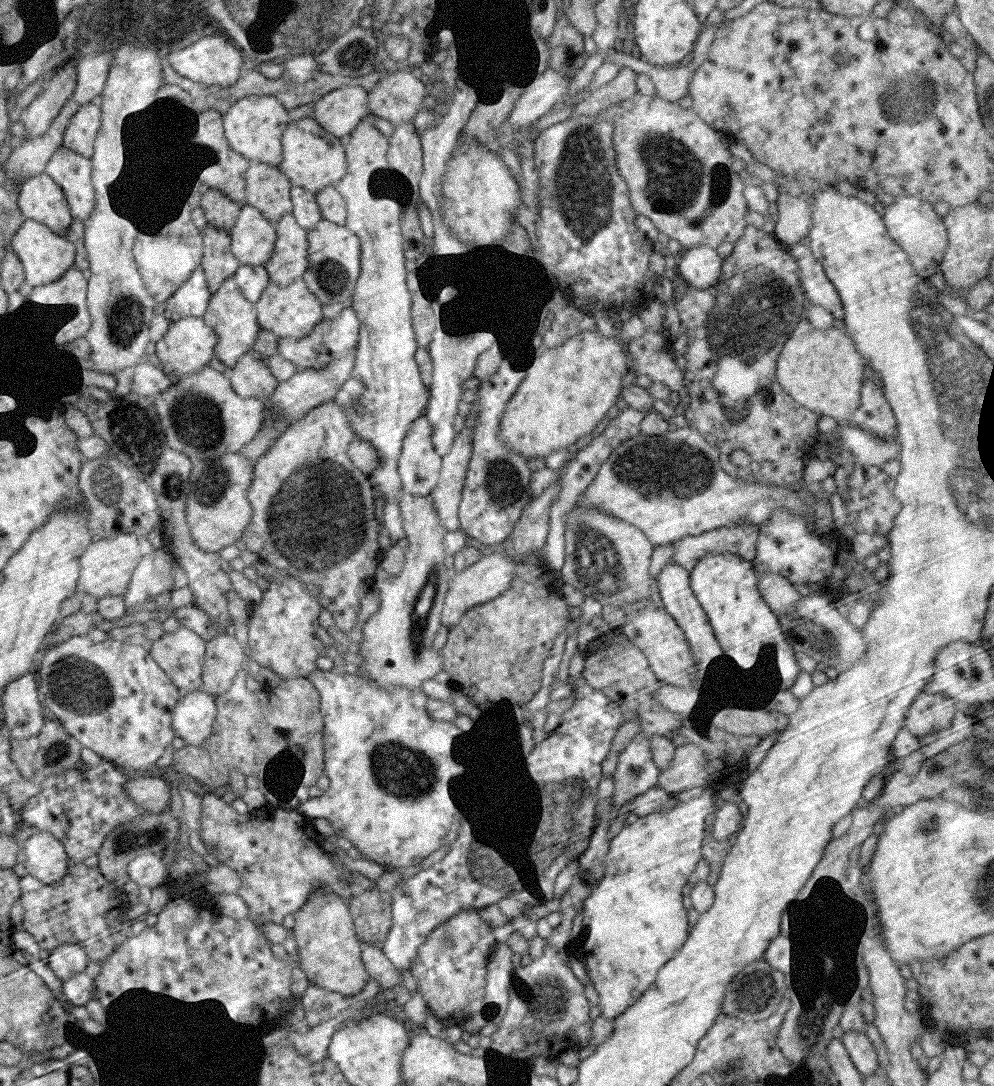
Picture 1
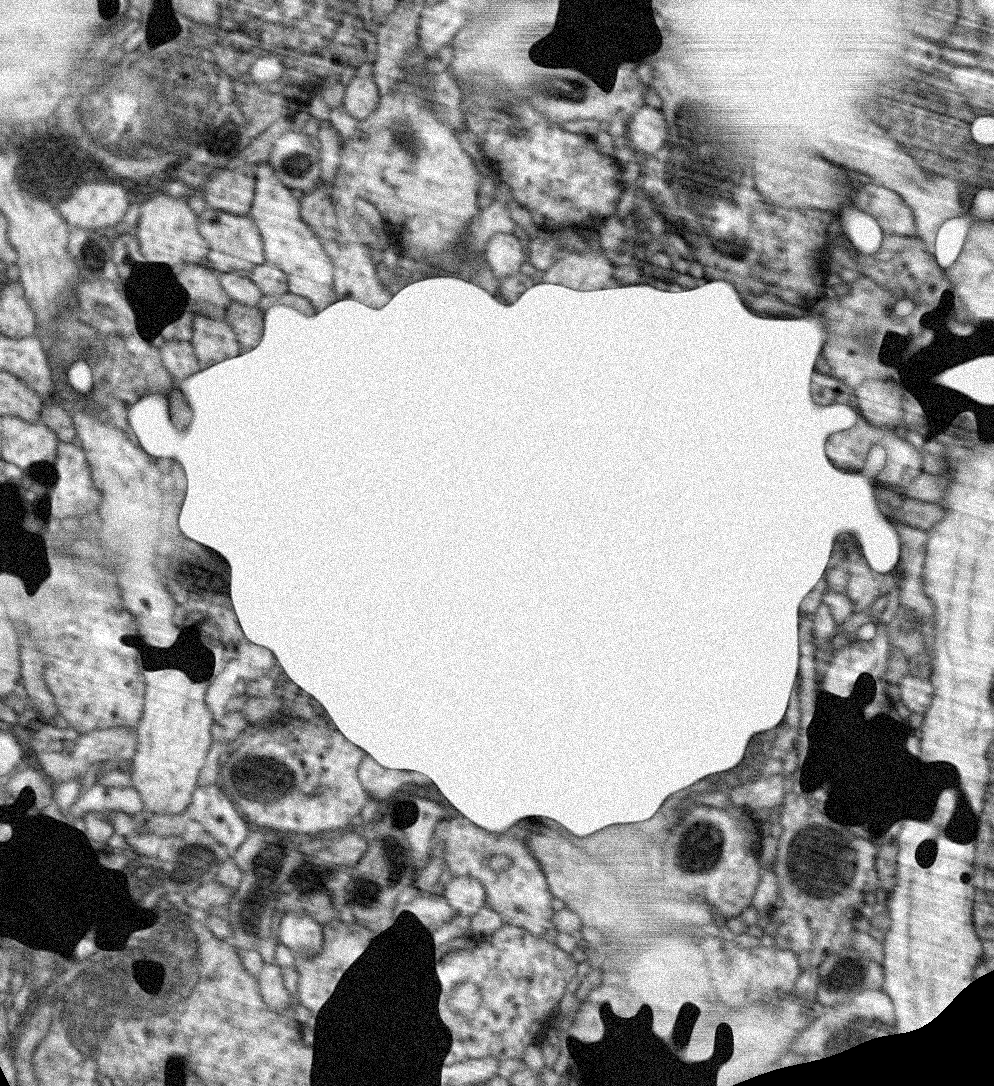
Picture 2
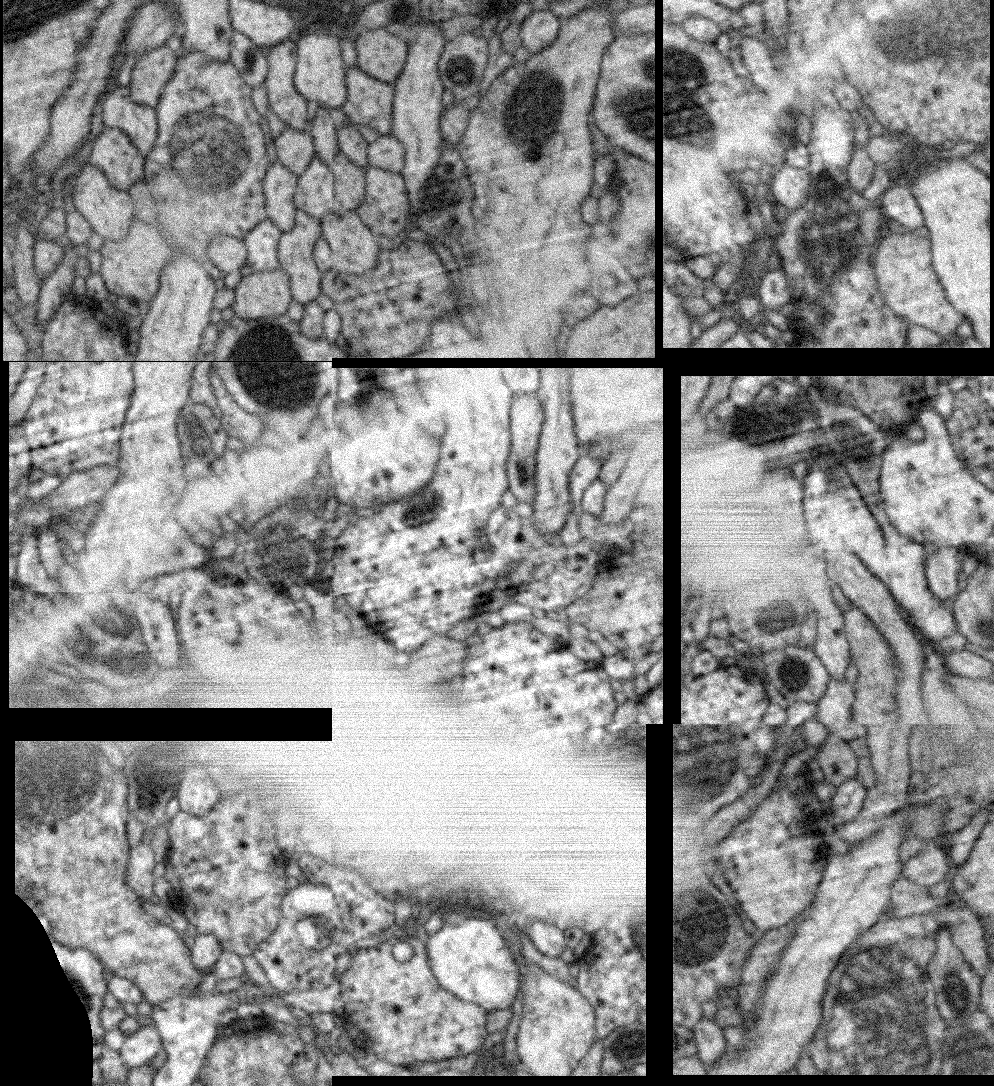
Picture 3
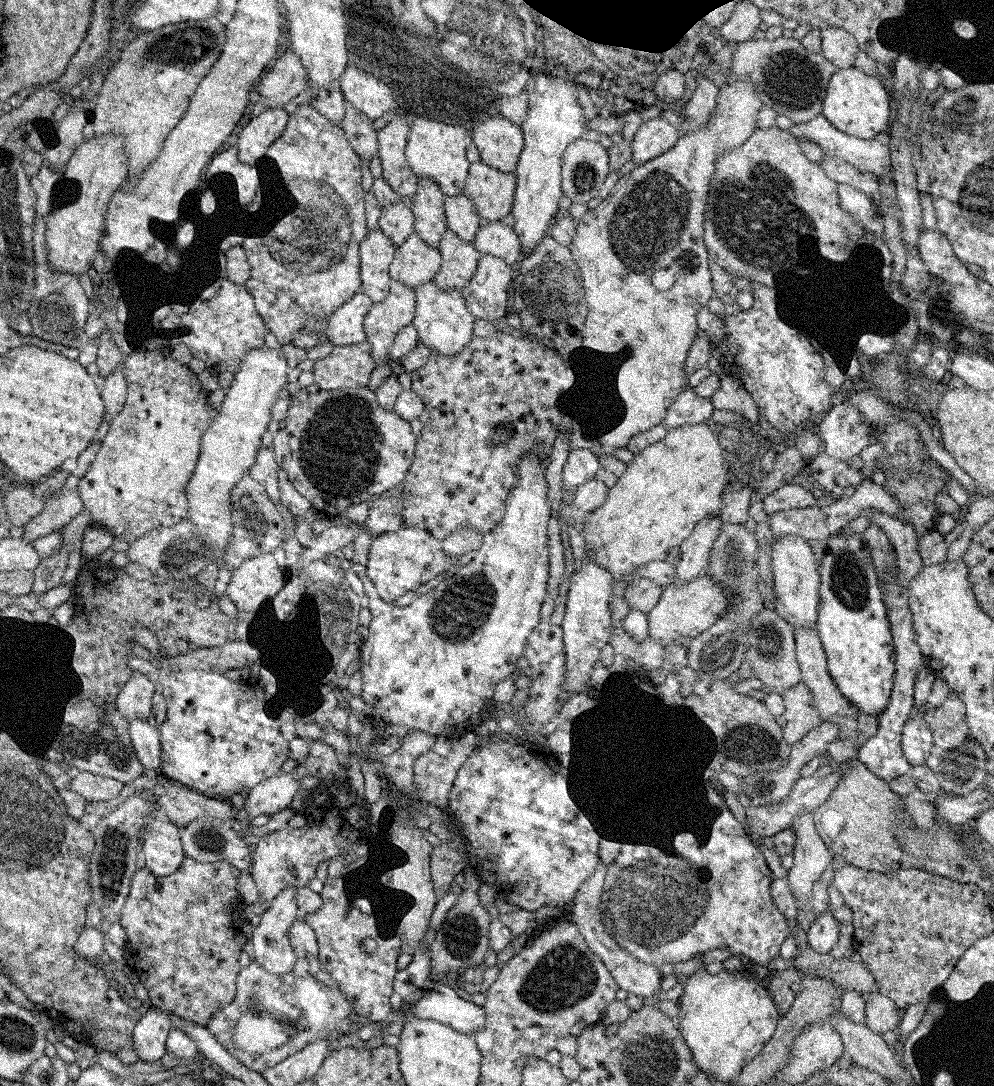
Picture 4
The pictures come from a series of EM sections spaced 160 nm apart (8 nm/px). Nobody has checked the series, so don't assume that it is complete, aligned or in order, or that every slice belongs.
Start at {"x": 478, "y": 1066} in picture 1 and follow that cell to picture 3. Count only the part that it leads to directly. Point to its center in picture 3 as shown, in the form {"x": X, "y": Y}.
{"x": 558, "y": 1028}

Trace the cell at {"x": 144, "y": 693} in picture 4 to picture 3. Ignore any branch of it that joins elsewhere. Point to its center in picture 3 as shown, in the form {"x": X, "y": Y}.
{"x": 150, "y": 474}

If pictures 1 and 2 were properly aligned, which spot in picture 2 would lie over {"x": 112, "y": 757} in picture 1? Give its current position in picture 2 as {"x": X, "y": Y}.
{"x": 321, "y": 827}

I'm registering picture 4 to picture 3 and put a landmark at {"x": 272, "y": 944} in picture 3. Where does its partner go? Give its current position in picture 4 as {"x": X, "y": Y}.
{"x": 223, "y": 1014}

